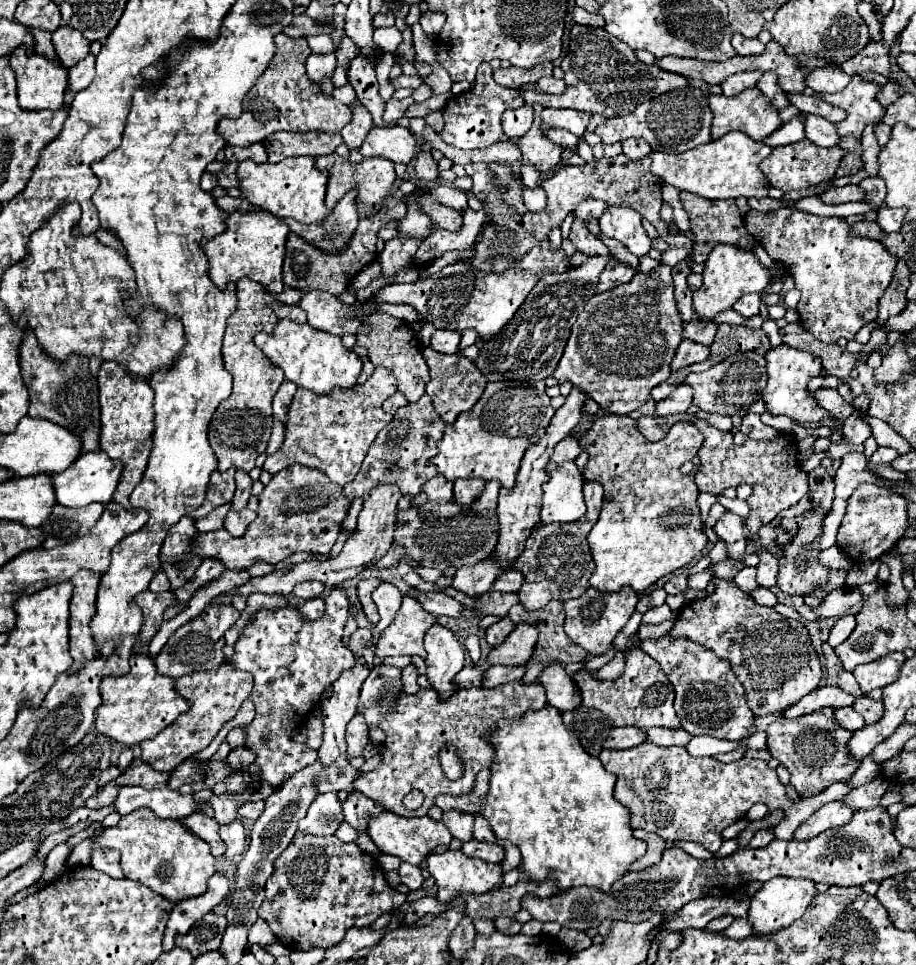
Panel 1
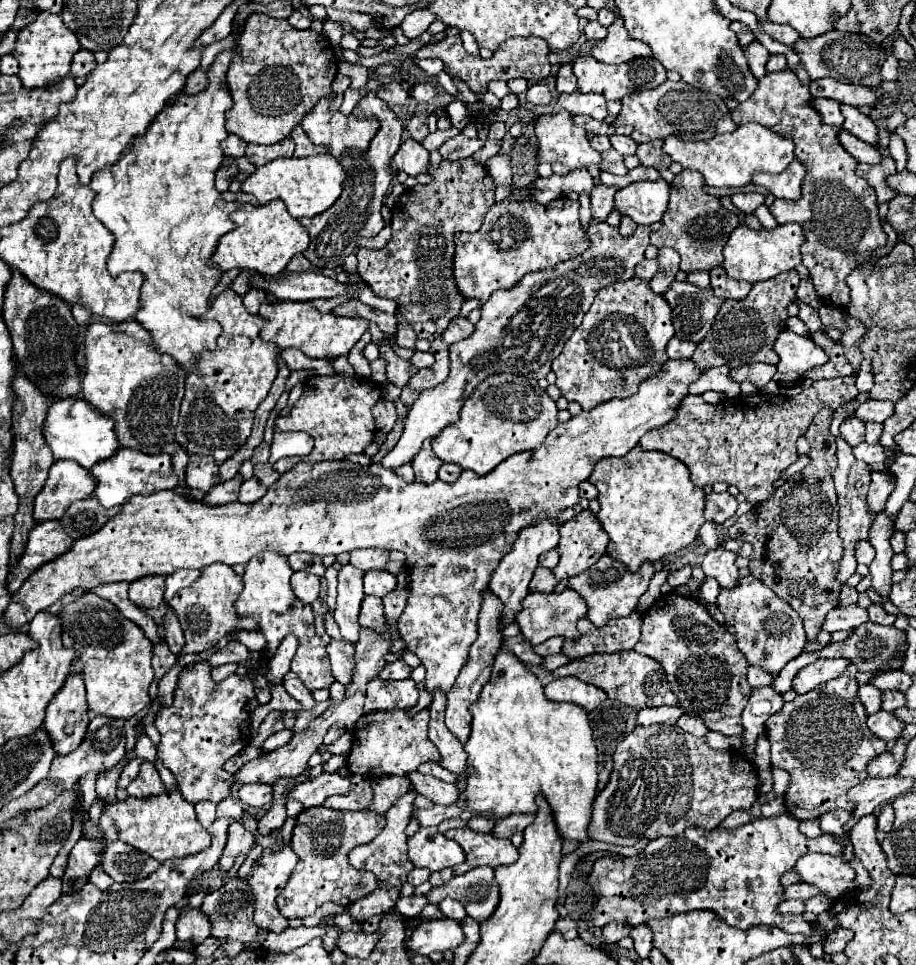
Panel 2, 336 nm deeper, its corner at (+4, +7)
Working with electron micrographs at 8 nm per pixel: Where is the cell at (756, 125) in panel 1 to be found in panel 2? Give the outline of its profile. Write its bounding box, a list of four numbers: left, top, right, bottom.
[731,71,887,309]

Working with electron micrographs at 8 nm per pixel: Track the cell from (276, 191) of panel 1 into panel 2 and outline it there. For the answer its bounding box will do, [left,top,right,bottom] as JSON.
[241,153,345,219]

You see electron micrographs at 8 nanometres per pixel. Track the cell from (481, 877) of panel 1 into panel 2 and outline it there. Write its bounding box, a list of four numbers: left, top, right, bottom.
[445,829,517,869]

